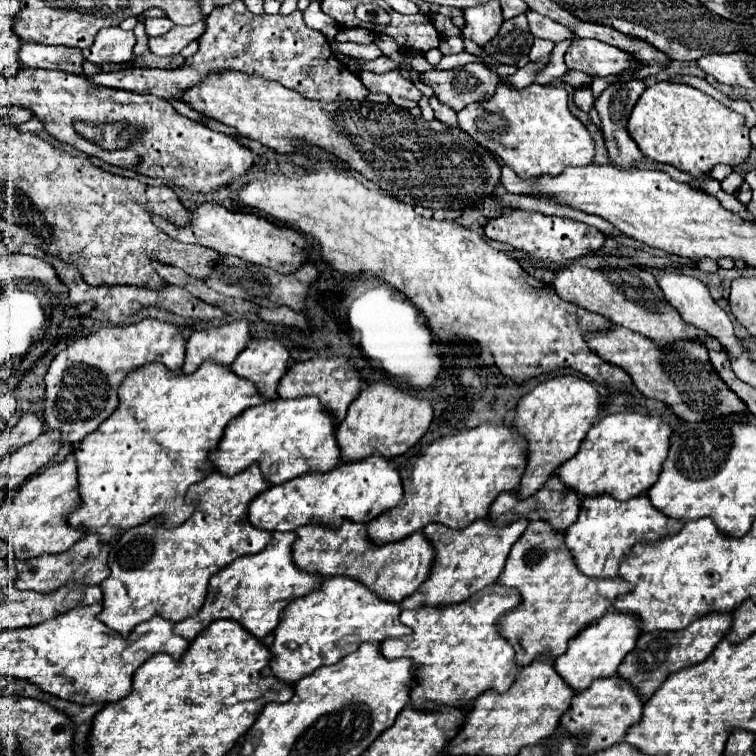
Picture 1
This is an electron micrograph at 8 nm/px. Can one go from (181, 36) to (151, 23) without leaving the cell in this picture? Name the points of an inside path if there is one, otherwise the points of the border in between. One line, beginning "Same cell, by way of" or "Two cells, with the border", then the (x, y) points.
Two cells, with the border (149, 38), (165, 35), (166, 33), (168, 33), (168, 31), (170, 31), (170, 29), (172, 29), (172, 27), (174, 27), (175, 24)

